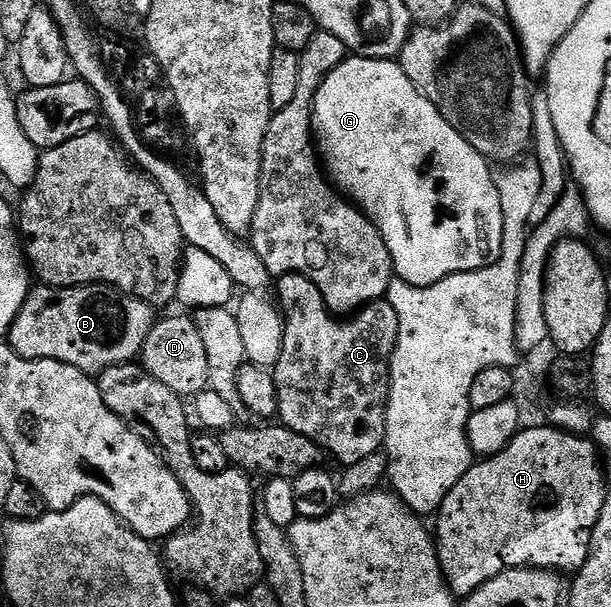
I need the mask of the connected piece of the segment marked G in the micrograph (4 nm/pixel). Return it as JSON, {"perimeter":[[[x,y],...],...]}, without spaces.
{"perimeter":[[[348,56],[335,66],[318,88],[316,101],[312,103],[314,123],[314,145],[322,159],[323,169],[337,190],[343,192],[365,216],[373,222],[386,244],[392,257],[392,269],[395,277],[412,285],[432,285],[451,274],[461,274],[471,270],[480,270],[491,262],[500,259],[502,252],[502,200],[498,200],[496,181],[492,179],[493,167],[489,159],[466,141],[455,128],[442,116],[442,112],[406,76],[399,61],[387,58],[369,58],[367,56]]]}

